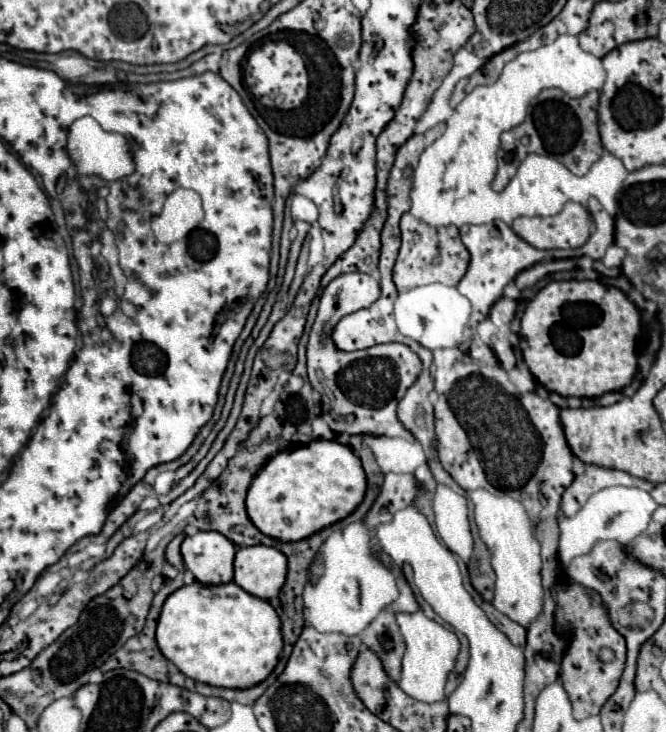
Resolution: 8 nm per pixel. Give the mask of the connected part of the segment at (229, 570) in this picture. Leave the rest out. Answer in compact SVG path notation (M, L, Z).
M199 531L193 537L185 537L181 545L185 569L203 585L219 585L233 579L235 551L235 543L215 531Z

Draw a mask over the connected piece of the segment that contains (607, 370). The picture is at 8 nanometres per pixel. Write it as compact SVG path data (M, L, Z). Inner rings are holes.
M551 281L525 307L521 317L521 351L533 377L563 397L601 397L631 385L637 371L635 339L641 329L639 309L617 287L599 281Z

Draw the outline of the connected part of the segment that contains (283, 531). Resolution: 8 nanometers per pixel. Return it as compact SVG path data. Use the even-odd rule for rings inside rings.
M315 439L295 451L281 451L265 463L249 487L247 513L261 533L279 541L301 541L351 515L363 501L365 489L365 471L351 447Z

